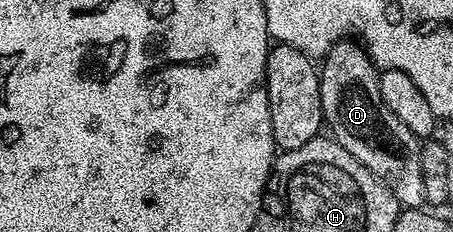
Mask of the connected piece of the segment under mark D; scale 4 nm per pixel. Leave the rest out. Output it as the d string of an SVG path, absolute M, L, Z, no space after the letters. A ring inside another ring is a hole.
M342 40L323 55L319 66L321 75L321 116L328 133L363 168L367 168L382 184L394 194L405 208L417 208L425 202L423 192L422 143L387 108L381 95L381 75L357 40ZM354 41L354 42L353 42ZM325 62L325 63L324 63ZM330 130L330 131L329 131Z

